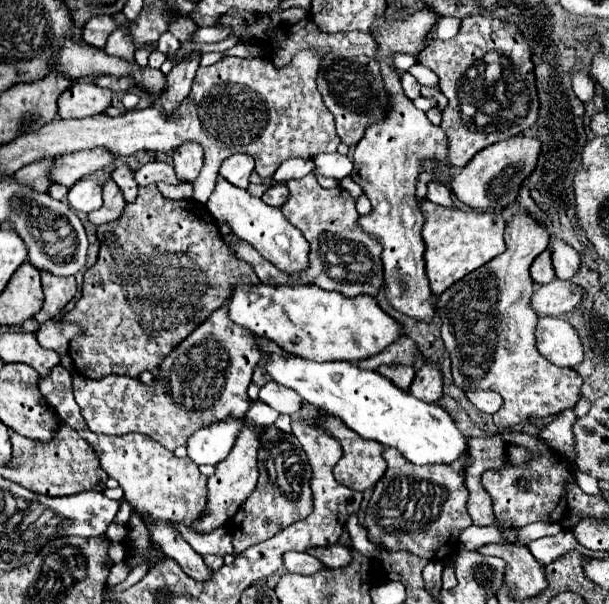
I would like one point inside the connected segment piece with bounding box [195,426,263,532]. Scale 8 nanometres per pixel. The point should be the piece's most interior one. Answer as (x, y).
(235, 478)

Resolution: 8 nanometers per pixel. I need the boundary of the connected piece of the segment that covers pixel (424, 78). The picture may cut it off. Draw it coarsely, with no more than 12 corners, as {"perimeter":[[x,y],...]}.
{"perimeter":[[415,64],[409,72],[421,86],[435,88],[439,78],[423,64]]}

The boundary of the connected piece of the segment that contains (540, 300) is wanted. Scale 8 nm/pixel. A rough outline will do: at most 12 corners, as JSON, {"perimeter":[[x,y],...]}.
{"perimeter":[[553,280],[531,296],[539,316],[561,316],[575,308],[583,290]]}

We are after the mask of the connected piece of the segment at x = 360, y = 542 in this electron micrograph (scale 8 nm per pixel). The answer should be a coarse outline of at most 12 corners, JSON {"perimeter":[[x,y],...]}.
{"perimeter":[[357,514],[347,520],[351,544],[367,558],[375,558],[375,546],[367,530],[359,526]]}

